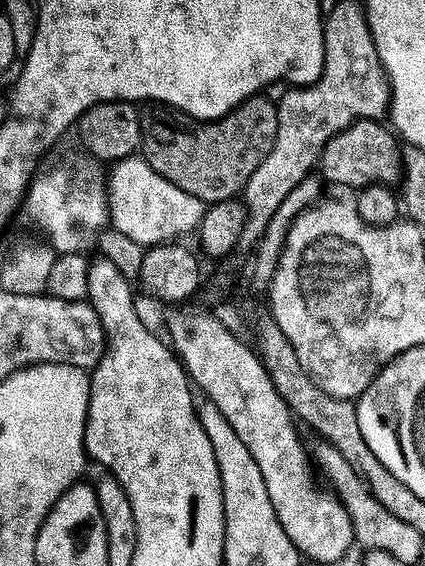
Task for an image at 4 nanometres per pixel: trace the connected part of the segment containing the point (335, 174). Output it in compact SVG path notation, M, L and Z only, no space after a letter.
M360 118L327 140L319 155L320 177L326 183L334 182L337 186L355 186L354 188L377 183L396 183L403 174L402 147L397 146L398 135L388 125L381 125L385 124L372 118Z

